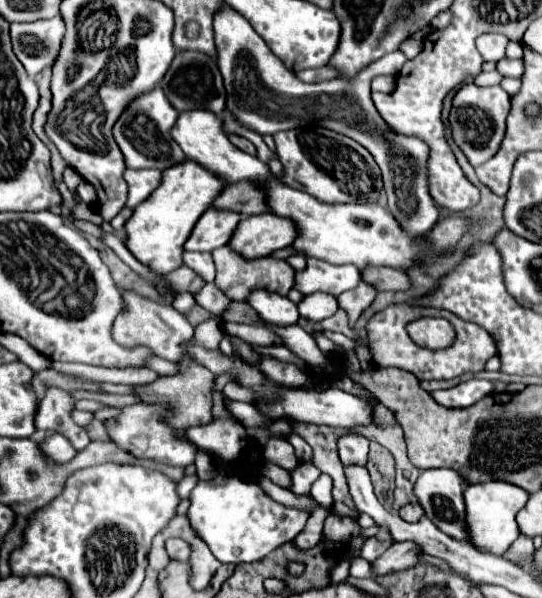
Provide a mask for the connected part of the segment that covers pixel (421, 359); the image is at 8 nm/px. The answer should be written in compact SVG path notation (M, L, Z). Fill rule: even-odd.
M394 304L394 306L388 306L382 312L376 312L368 320L366 330L368 330L368 350L372 354L374 366L408 370L408 372L416 374L418 380L448 380L448 378L462 376L466 372L476 374L476 372L484 370L484 364L496 354L494 338L484 328L480 328L474 322L466 322L458 316L452 316L452 312L438 312L438 310L412 308L412 306L406 306L406 304ZM418 316L444 316L456 330L456 338L454 338L452 346L448 346L444 350L428 350L428 348L414 344L410 340L410 336L406 334L404 326L406 326L406 322L410 322Z

